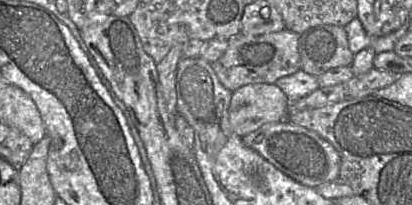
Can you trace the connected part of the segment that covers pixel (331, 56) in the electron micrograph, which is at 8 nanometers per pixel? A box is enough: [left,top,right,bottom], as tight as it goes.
[299,24,354,77]

